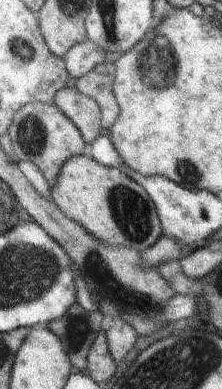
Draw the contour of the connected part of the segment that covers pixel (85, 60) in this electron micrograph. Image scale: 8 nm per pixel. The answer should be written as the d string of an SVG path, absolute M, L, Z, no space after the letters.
M90 40L73 45L64 56L65 68L71 78L79 78L104 61L105 52Z

